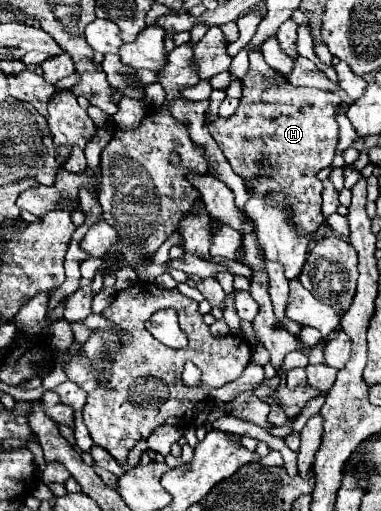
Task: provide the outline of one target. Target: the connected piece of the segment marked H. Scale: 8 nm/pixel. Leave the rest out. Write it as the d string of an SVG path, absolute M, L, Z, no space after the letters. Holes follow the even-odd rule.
M261 52L249 54L251 66L249 74L241 80L242 96L241 104L237 112L229 118L217 118L209 124L209 132L223 150L225 158L233 166L233 172L243 178L249 194L269 200L281 210L289 210L289 220L297 228L299 236L313 234L321 222L321 194L323 194L323 182L317 178L317 172L327 168L333 162L335 146L337 146L337 110L343 104L345 92L323 92L315 88L295 88L287 82L287 78L273 68L267 66ZM263 168L271 168L267 176L259 178L259 172Z

